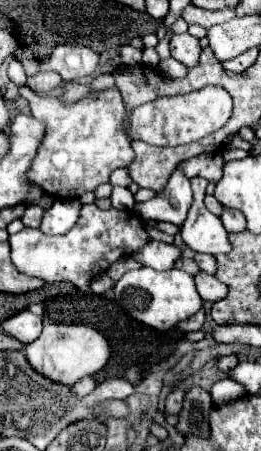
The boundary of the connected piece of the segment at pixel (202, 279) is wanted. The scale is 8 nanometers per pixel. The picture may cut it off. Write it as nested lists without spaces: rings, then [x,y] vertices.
[[[199,272],[195,276],[195,286],[197,286],[199,296],[207,302],[217,302],[217,300],[225,298],[229,292],[229,288],[223,282],[219,282],[215,276],[211,276],[207,272]]]

